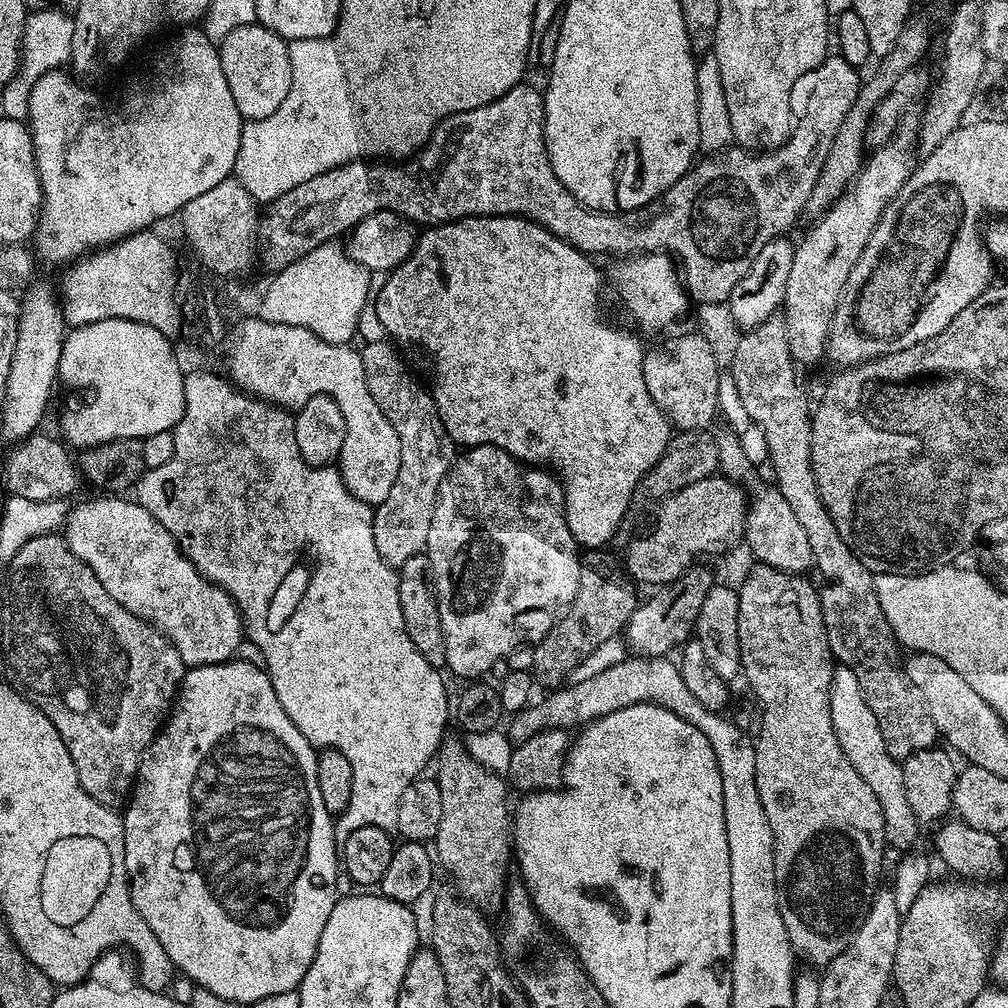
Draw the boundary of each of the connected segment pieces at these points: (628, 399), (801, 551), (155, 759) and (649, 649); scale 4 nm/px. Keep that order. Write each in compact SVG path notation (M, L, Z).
M469 216L467 220L450 220L421 231L412 255L387 273L385 280L388 281L381 286L377 296L375 293L374 303L384 331L393 341L409 340L412 344L421 344L436 359L436 385L431 385L430 391L442 426L453 444L468 448L489 444L529 466L547 466L564 485L566 516L627 517L640 479L656 465L658 458L662 458L672 442L674 428L650 398L650 390L646 390L645 345L640 345L635 331L615 328L610 321L604 320L604 312L600 309L600 272L592 260L595 259L591 255L578 251L524 216Z
M770 486L758 493L749 503L745 542L750 544L755 559L761 563L780 569L786 573L803 575L815 563L813 550L806 537L806 530L788 505L788 500L782 496L777 487Z
M233 658L223 664L207 664L185 671L170 715L140 757L136 779L122 812L124 857L132 901L138 914L146 918L146 926L154 930L154 938L158 938L162 950L166 950L173 969L180 971L181 968L193 980L193 985L218 994L218 998L255 1006L262 998L297 991L314 962L322 930L326 930L326 918L330 918L330 910L334 910L338 899L338 841L334 818L326 806L322 806L322 793L318 790L317 755L314 745L290 722L290 714L282 710L282 702L278 702L278 694L274 694L267 671Z
M693 565L676 582L655 589L655 593L645 603L643 601L637 605L624 631L627 647L631 651L633 649L637 657L665 657L671 653L670 650L681 647L691 637L706 594L716 582L713 570L711 572L704 566L706 565Z

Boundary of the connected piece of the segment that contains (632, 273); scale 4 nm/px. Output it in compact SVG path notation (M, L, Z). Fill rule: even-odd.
M669 253L637 254L617 259L615 263L616 269L612 272L612 280L624 299L625 310L636 319L637 329L645 328L648 332L660 332L667 324L672 324L687 314L690 295L678 271L677 261Z

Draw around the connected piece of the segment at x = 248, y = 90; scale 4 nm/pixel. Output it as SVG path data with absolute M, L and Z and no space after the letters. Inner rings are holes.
M255 22L238 26L230 30L224 40L219 41L220 61L222 62L222 74L226 74L226 83L230 86L230 94L234 94L234 103L245 121L270 118L278 106L282 106L286 94L290 94L290 54L288 53L289 41L284 40L276 32Z

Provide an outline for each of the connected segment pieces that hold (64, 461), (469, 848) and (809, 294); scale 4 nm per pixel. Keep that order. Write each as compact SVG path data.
M33 434L13 443L4 460L4 488L7 495L34 500L63 500L71 498L82 485L73 453L59 439Z
M445 739L435 768L434 779L442 794L442 822L438 822L434 841L435 859L439 867L441 864L452 875L457 888L455 891L463 899L491 914L503 905L504 889L509 879L509 785L503 775L489 772L480 765L459 739Z
M898 139L877 147L873 156L871 153L865 159L852 184L815 221L817 224L805 234L804 241L795 245L782 310L788 329L789 348L795 361L801 365L816 364L820 359L825 359L828 331L832 329L832 319L850 272L878 226L887 204L895 199L912 176L912 148L906 141Z

